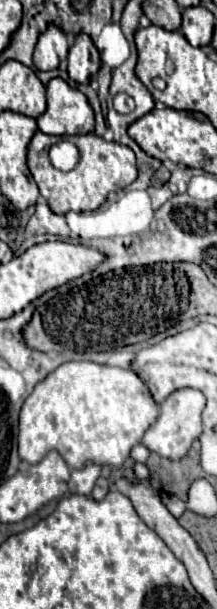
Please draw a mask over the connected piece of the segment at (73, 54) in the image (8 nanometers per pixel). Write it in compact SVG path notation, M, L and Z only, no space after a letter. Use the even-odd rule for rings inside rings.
M79 34L69 48L69 78L77 84L87 84L101 68L99 52L87 34Z

